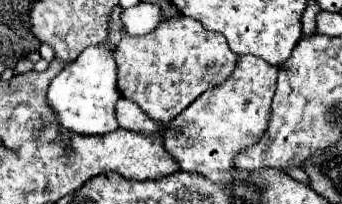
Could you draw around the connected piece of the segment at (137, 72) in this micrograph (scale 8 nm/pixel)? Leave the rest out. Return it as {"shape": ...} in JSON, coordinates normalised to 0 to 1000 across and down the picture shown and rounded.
{"shape":[[[520,78],[480,98],[444,167],[415,186],[363,186],[339,235],[345,441],[363,480],[398,500],[439,578],[497,598],[544,539],[591,451],[655,412],[696,314],[696,275],[661,216],[649,167],[608,157],[585,98]]]}

